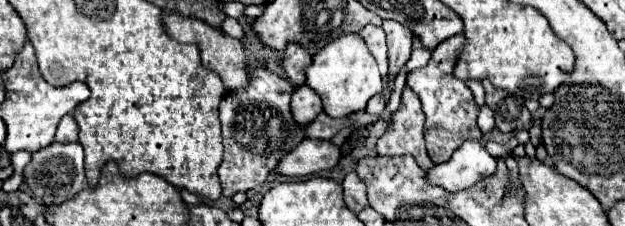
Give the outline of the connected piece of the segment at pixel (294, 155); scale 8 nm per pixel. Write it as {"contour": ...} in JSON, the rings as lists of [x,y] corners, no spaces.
{"contour":[[[305,137],[301,145],[291,149],[291,153],[277,163],[277,173],[283,177],[307,177],[317,171],[333,169],[339,157],[339,147],[331,141],[313,141]]]}

